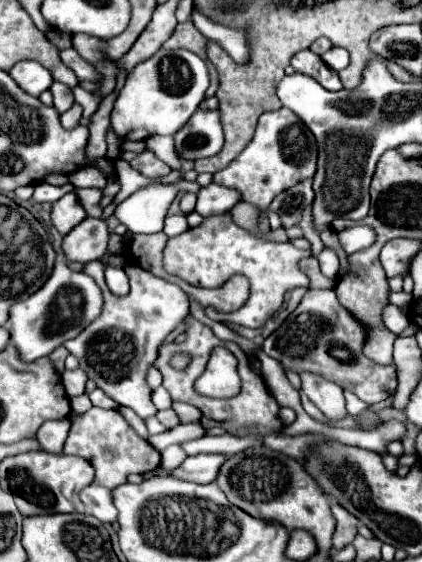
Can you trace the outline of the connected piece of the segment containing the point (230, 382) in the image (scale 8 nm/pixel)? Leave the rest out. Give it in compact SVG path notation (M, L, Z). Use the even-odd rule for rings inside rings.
M216 347L206 371L194 383L194 389L204 397L234 397L238 393L236 357L224 347Z

